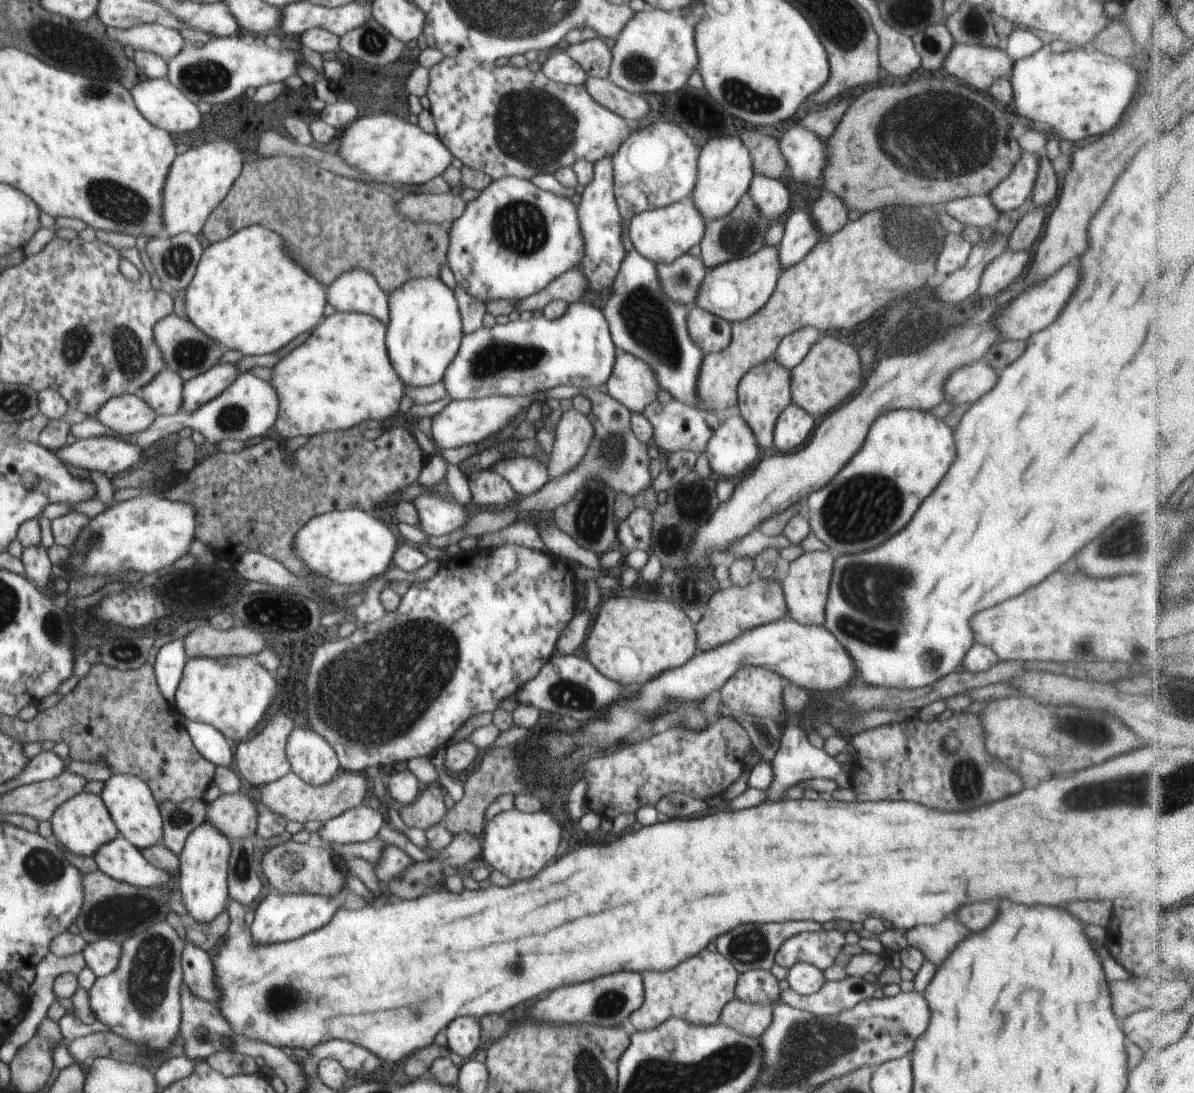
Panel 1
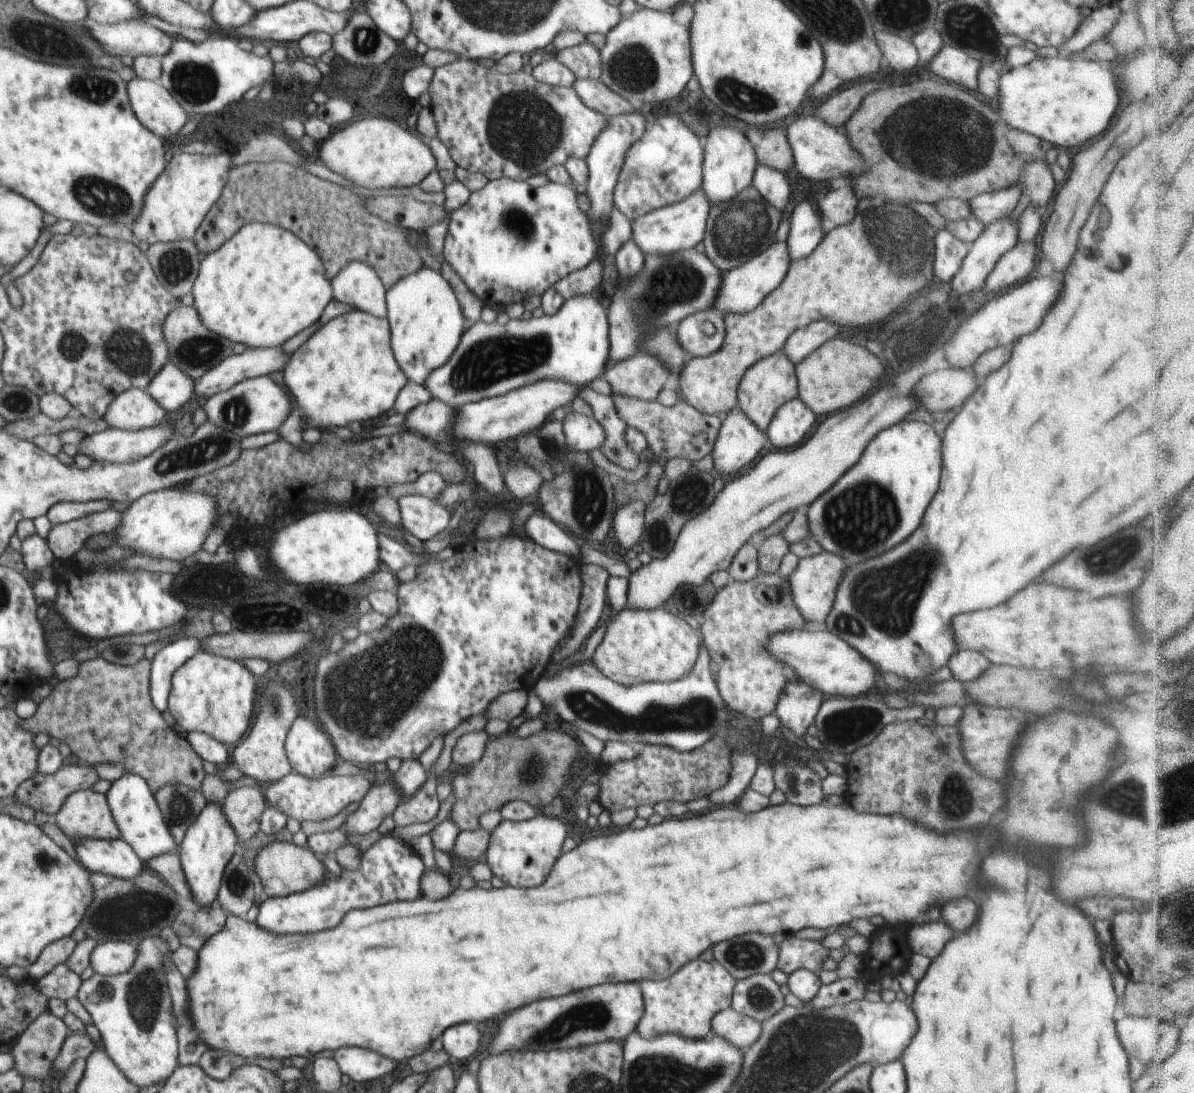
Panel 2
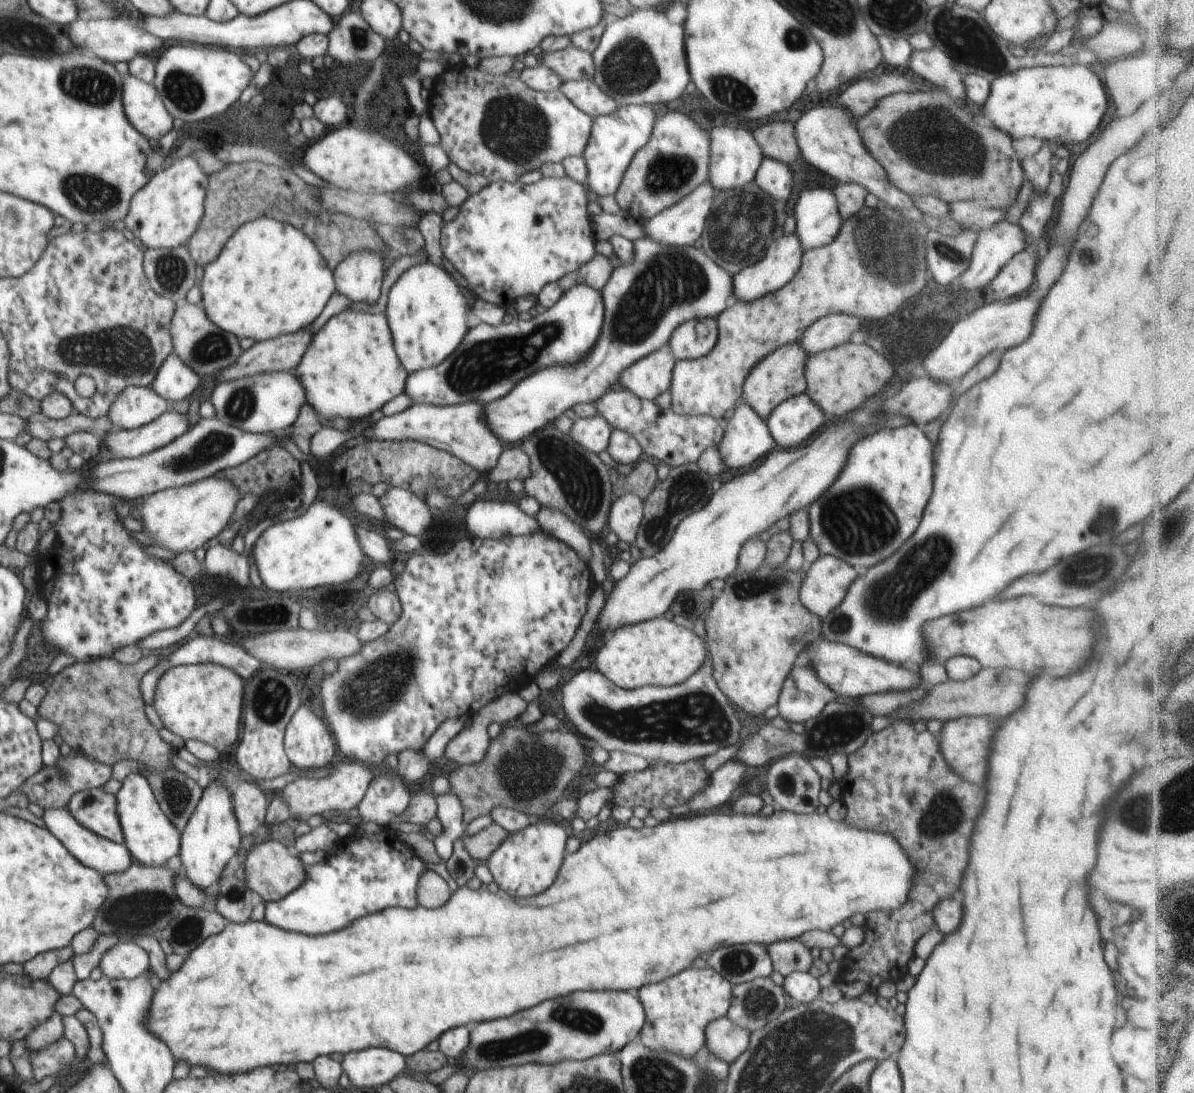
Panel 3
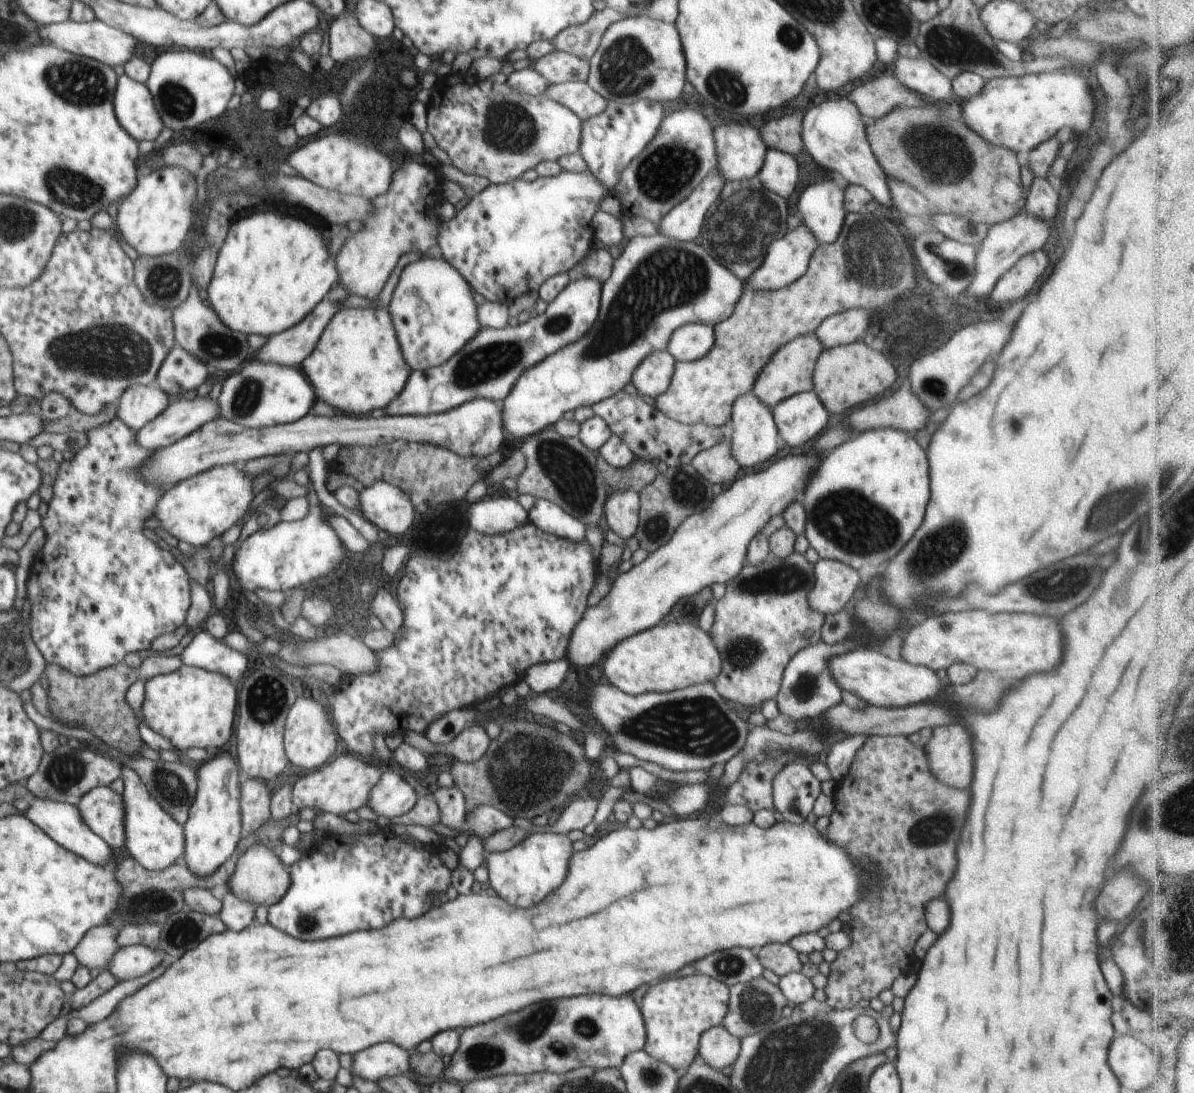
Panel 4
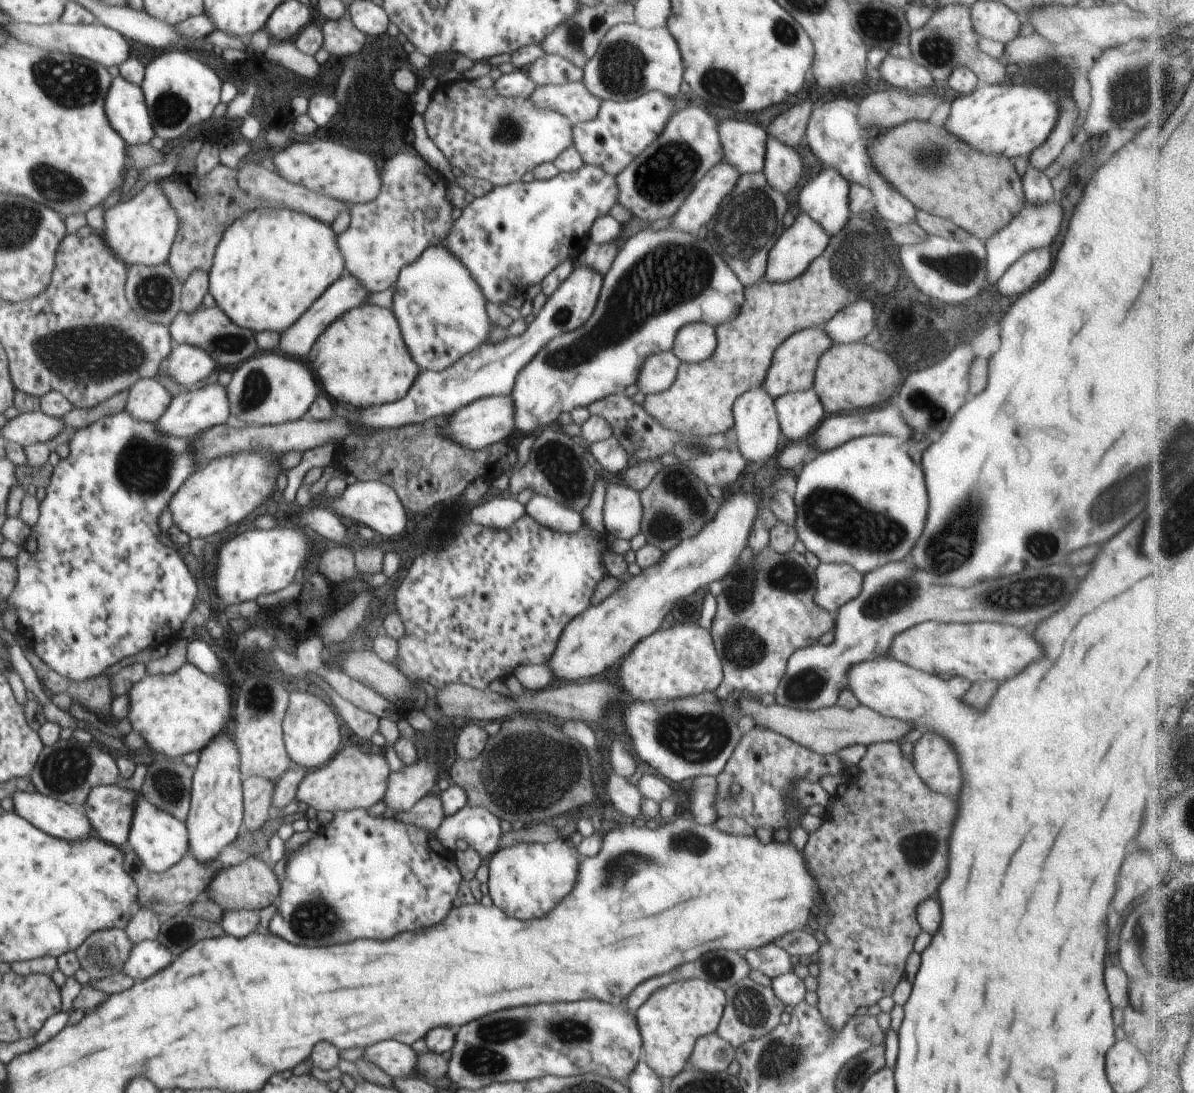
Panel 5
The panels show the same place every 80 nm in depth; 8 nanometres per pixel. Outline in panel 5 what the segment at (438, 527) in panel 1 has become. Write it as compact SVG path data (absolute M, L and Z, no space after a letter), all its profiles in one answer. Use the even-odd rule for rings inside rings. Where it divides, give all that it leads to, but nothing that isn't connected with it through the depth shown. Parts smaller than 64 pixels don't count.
M384 480L356 481L345 488L341 495L330 498L329 509L340 516L351 518L358 524L369 526L385 537L400 534L406 528L405 506L398 498L396 491Z

